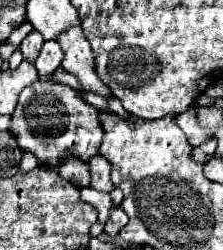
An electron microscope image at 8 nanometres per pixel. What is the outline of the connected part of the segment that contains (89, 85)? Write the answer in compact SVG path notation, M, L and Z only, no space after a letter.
M72 27L58 37L58 43L64 49L62 67L66 73L74 75L80 81L82 91L92 91L100 97L112 97L110 89L98 79L94 71L94 53L90 49L88 39L82 33L82 27Z

